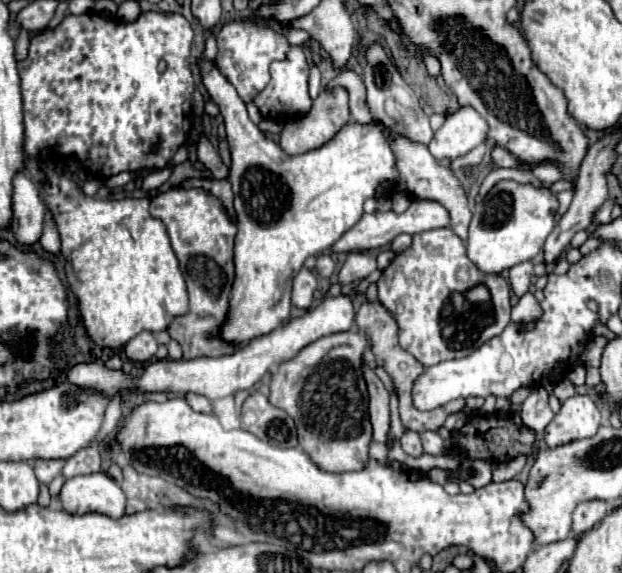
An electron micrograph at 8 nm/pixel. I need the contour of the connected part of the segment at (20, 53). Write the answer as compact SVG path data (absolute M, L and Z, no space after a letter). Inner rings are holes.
M20 30L16 36L16 60L22 62L28 56L28 46L30 46L30 36L26 30Z

